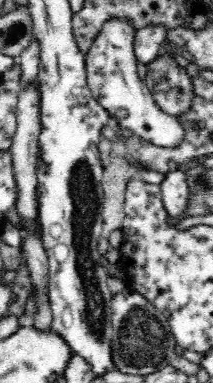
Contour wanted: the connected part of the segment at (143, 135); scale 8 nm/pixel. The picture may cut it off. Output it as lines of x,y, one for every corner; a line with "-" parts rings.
111,18
111,20
107,20
103,24
101,32
92,42
91,48
85,53
88,87
91,89
94,99
109,113
112,123
117,123
122,128
128,128
135,136
143,141
148,140
155,146
177,148
183,142
183,138
185,138
185,129
183,129
181,121
159,108
147,85
137,75
138,60
133,48
136,30
137,28
134,27
134,24
128,18

